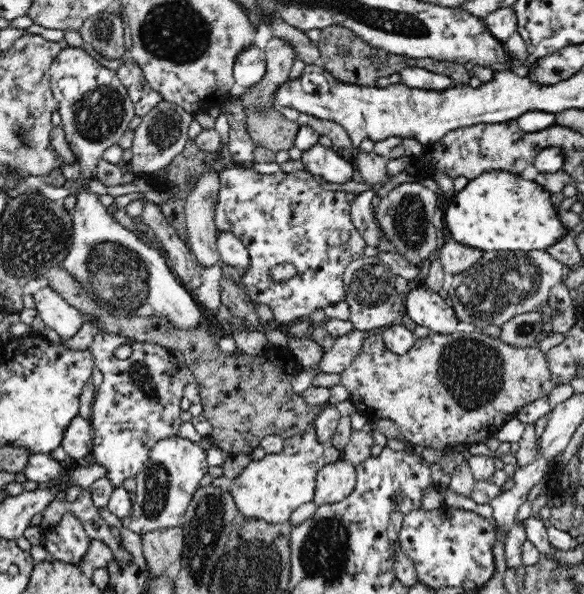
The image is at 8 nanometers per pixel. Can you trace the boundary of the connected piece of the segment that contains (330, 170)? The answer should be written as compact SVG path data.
M319 142L301 153L300 160L305 170L313 175L320 175L325 182L345 183L351 180L353 167L351 160L333 146L325 146Z

